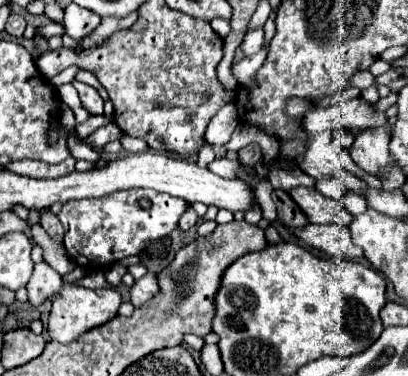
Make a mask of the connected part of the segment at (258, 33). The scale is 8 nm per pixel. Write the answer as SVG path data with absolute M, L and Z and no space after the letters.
M263 28L259 30L253 30L249 32L245 38L243 38L243 44L241 44L241 50L245 56L251 56L255 52L259 52L263 46Z

